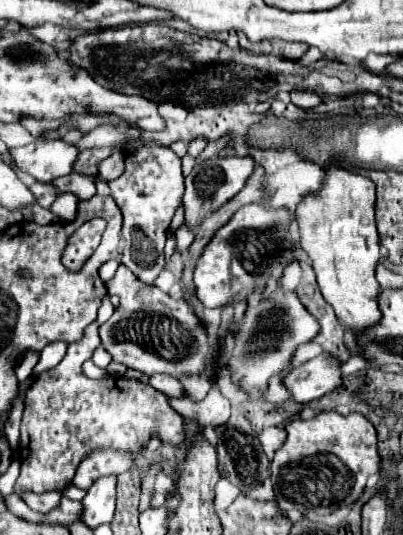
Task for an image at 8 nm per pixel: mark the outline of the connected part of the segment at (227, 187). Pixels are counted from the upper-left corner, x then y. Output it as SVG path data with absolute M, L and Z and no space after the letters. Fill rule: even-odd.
M226 156L226 158L210 158L202 160L192 168L192 172L186 176L186 192L184 192L184 208L186 208L186 222L192 226L198 226L202 222L202 216L206 210L216 210L222 204L226 204L234 194L242 190L248 176L254 170L254 158L252 156Z

